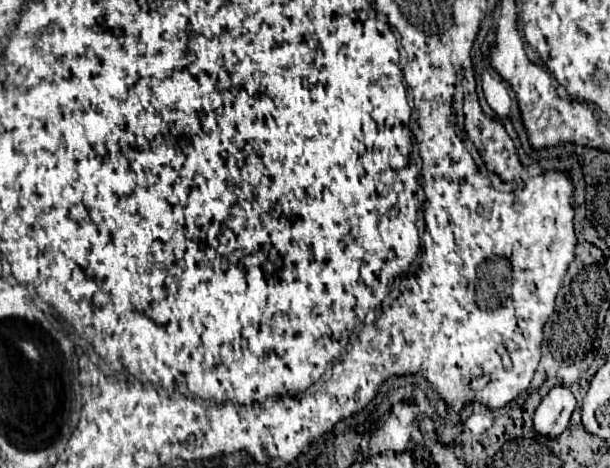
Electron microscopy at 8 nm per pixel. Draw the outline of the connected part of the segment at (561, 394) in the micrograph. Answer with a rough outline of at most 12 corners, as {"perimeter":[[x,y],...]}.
{"perimeter":[[554,387],[534,411],[534,431],[558,437],[576,399]]}

